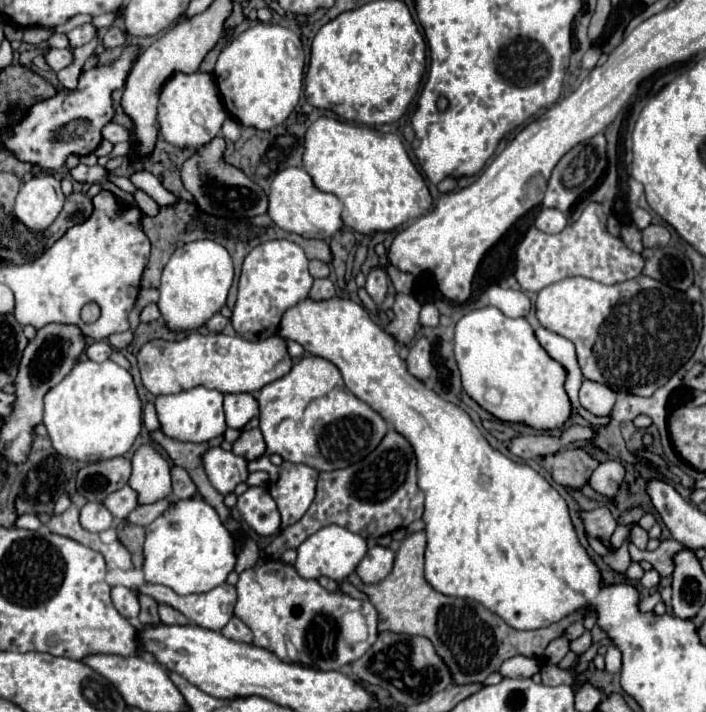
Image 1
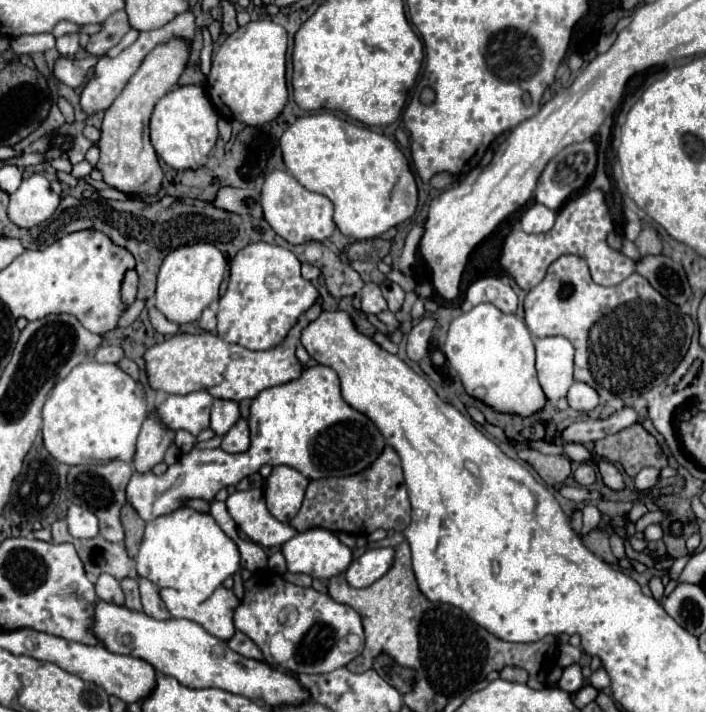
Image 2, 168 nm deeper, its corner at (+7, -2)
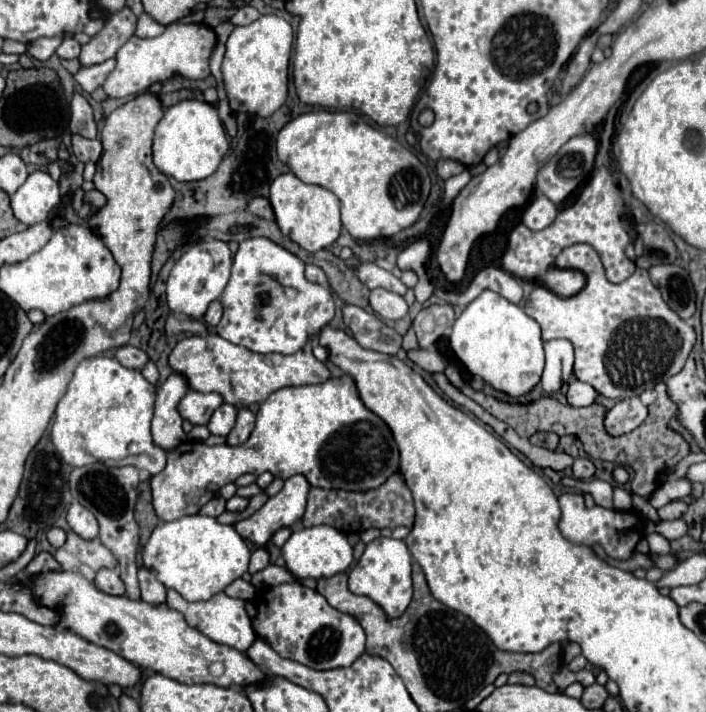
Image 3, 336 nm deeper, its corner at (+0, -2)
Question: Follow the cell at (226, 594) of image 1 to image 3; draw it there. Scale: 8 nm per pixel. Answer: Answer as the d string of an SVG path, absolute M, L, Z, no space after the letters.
M169 589L165 603L167 603L167 607L183 613L189 627L195 627L197 631L201 631L203 635L207 635L215 643L221 643L221 645L227 645L227 647L233 647L233 649L245 653L247 647L251 647L251 643L257 639L257 633L251 625L247 611L245 611L243 599L233 599L233 597L227 597L225 593L217 593L209 601L191 603L191 601L185 601L177 591Z

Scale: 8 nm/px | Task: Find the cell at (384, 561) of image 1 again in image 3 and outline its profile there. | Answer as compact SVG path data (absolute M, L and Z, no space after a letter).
M377 537L371 543L367 543L361 559L349 573L349 591L355 595L365 595L371 601L375 601L385 611L387 619L395 619L403 615L413 595L411 553L405 541L397 541L391 537Z

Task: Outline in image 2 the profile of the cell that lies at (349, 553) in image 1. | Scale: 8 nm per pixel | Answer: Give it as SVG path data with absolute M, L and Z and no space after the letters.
M328 529L298 533L282 545L290 573L306 573L314 579L330 579L348 569L352 551Z

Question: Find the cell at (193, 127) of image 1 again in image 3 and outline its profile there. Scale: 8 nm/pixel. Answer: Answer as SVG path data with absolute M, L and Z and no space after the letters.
M181 101L169 107L155 129L153 163L157 169L175 181L201 181L215 173L227 153L227 133L221 125L217 109L205 101Z

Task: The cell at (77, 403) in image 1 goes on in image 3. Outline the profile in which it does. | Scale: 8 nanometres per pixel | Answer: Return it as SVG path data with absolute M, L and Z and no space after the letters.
M105 355L85 359L75 369L75 377L57 405L51 441L73 467L103 461L110 467L132 465L157 475L167 461L165 451L151 437L153 403L155 387L145 381L141 371L127 369L117 359Z

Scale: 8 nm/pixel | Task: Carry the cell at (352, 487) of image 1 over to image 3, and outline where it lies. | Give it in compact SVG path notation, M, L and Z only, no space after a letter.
M391 475L387 479L387 483L383 483L379 489L375 491L367 491L367 493L349 493L349 491L341 491L341 489L317 489L313 487L309 491L307 497L307 511L301 519L303 527L313 527L313 525L331 525L337 531L349 535L349 533L361 533L369 527L413 527L413 519L415 519L415 507L413 507L413 495L407 489L405 481L401 479L401 475Z

